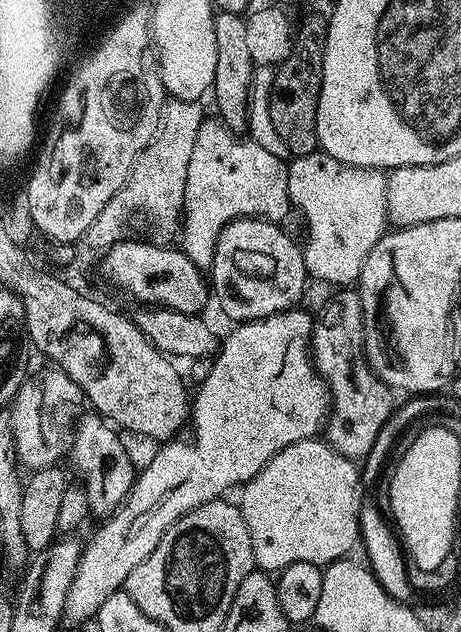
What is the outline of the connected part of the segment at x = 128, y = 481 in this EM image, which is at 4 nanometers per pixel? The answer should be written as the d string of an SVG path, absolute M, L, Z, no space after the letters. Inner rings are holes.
M89 413L73 423L68 462L74 465L75 472L82 477L79 478L80 484L86 490L91 515L109 516L115 514L126 501L127 494L134 486L136 466L134 470L134 462L122 443L123 435L101 414Z

